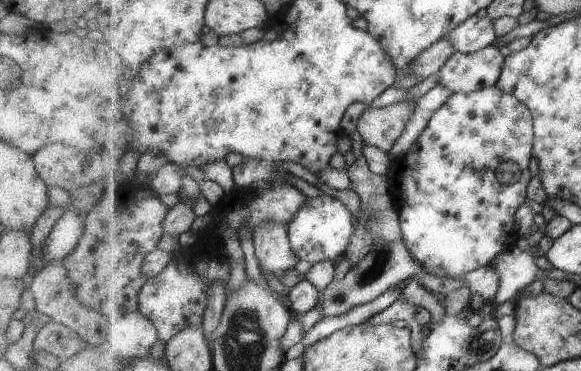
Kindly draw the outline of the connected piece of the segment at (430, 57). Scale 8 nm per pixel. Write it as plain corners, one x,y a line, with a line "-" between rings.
441,38
435,45
425,49
413,63
411,63
411,73
416,77
437,76
443,69
443,65
449,61
449,57
457,50
449,39

